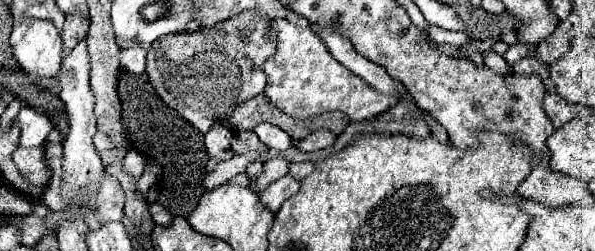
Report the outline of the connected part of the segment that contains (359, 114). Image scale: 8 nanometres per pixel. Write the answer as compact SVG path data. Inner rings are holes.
M271 19L271 27L277 31L277 51L263 63L263 71L267 75L263 93L279 109L287 111L287 115L313 117L325 111L341 111L351 121L365 121L389 111L399 101L397 95L383 95L375 91L359 75L339 65L309 23Z

